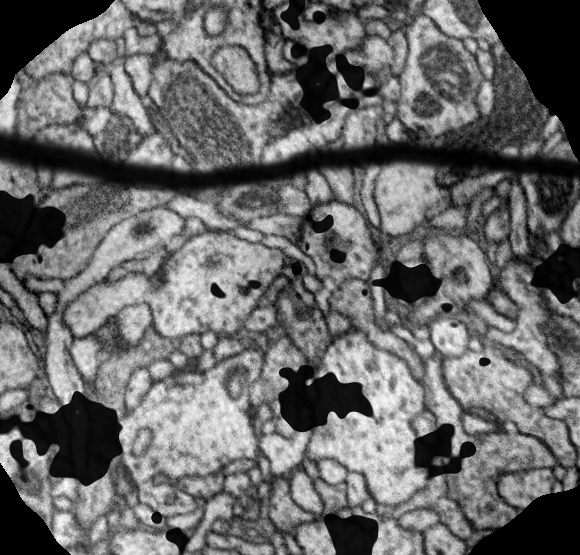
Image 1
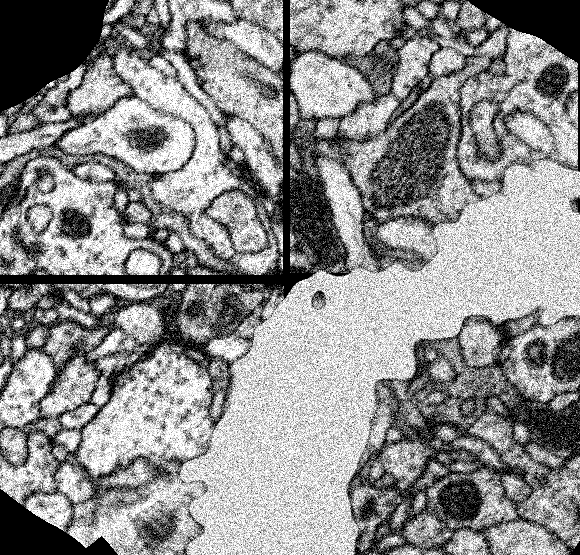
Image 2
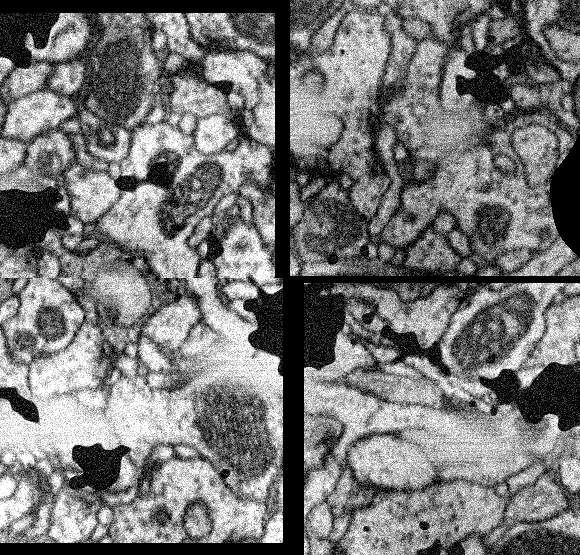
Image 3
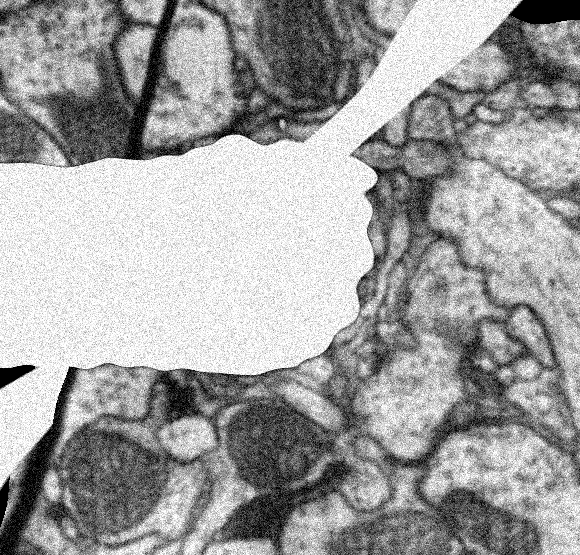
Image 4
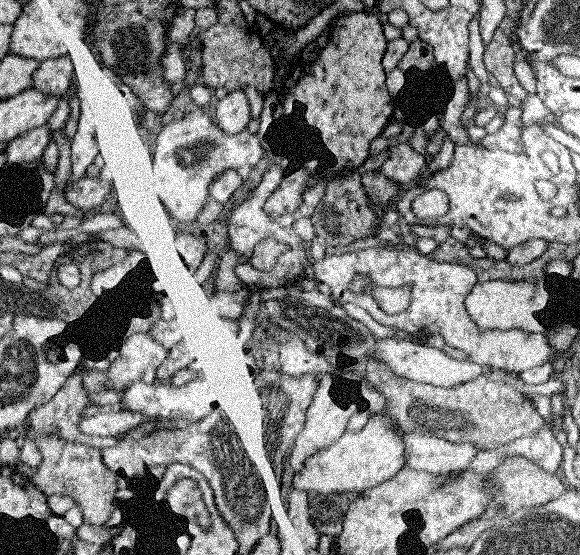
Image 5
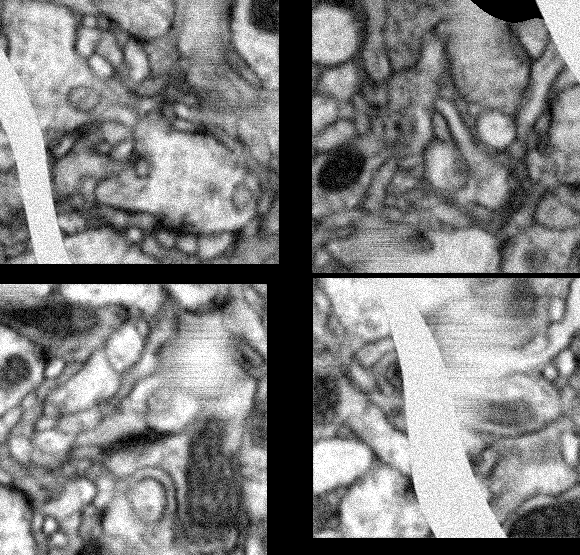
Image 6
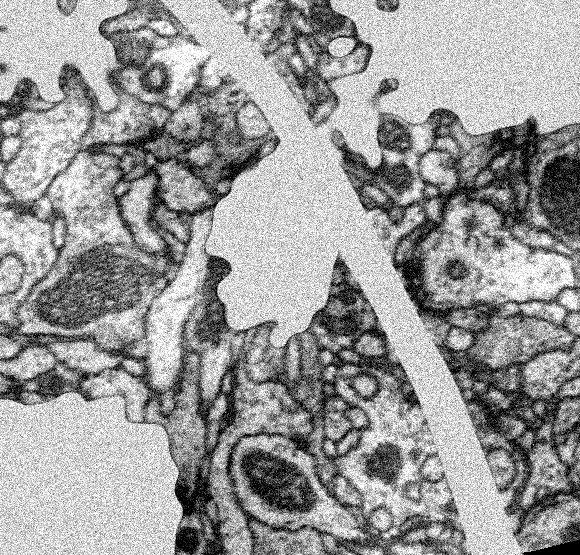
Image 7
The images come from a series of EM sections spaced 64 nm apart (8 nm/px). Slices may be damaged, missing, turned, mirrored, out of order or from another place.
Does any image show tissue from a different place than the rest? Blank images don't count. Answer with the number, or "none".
4

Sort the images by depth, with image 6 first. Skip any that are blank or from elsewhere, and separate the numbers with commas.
6, 1, 5, 2, 7, 3

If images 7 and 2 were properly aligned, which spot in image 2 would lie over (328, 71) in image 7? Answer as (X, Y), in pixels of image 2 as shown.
(419, 451)

